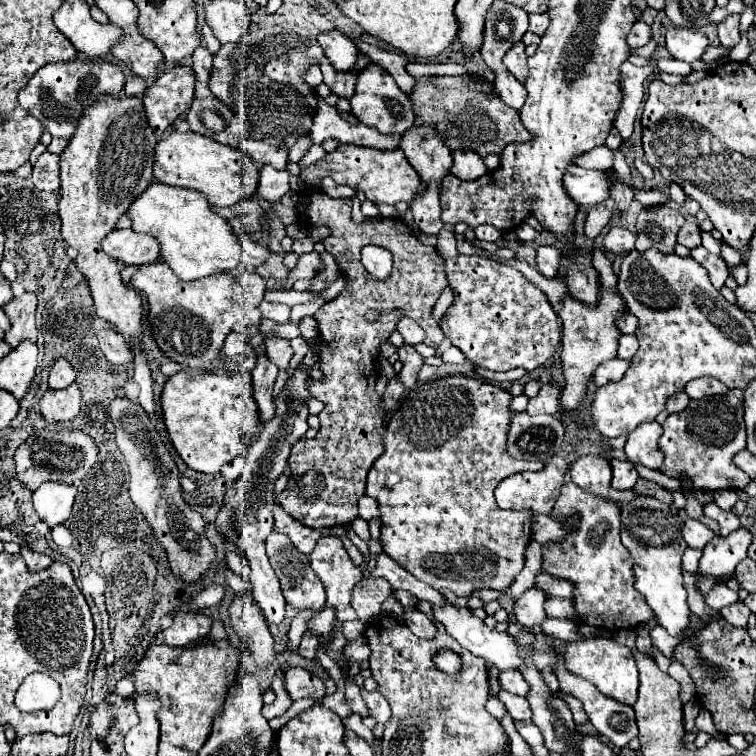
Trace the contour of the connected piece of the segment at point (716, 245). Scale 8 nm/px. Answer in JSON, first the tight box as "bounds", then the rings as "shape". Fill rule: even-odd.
{"bounds":[702,233,722,255],"shape":[[[702,233],[702,245],[714,255],[720,255],[722,251],[722,239],[714,239],[712,233]]]}

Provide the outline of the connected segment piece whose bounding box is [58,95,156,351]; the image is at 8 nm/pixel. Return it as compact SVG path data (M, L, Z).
M122 95L120 99L102 97L86 107L74 137L60 155L62 199L58 215L62 221L62 239L78 249L74 263L90 285L96 315L106 319L126 339L132 351L140 347L144 337L142 297L122 281L120 271L126 265L102 251L102 239L116 229L118 219L128 213L130 205L154 181L154 147L156 139L146 121L142 99Z

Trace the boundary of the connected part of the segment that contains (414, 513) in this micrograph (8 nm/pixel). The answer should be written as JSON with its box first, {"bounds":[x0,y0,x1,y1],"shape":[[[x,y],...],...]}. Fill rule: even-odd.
{"bounds":[366,375,544,597],"shape":[[[450,375],[450,377],[440,377],[440,379],[426,381],[426,383],[418,383],[414,389],[410,389],[406,393],[406,397],[402,399],[400,409],[394,413],[394,417],[390,419],[390,423],[386,427],[384,453],[382,453],[382,457],[378,457],[378,461],[374,461],[374,465],[368,473],[368,487],[366,487],[366,495],[374,497],[380,505],[380,515],[382,515],[380,543],[382,543],[386,555],[390,555],[396,563],[400,563],[416,579],[432,585],[434,589],[448,587],[458,597],[470,595],[478,589],[494,589],[494,591],[508,593],[508,589],[514,585],[516,575],[524,569],[524,559],[526,559],[524,553],[526,553],[526,547],[530,543],[530,527],[532,527],[534,515],[530,515],[528,511],[504,511],[504,509],[500,509],[496,505],[496,499],[494,499],[494,489],[508,475],[514,475],[518,471],[540,471],[544,465],[538,461],[518,461],[506,453],[506,437],[508,437],[510,421],[512,421],[510,403],[512,403],[512,395],[498,385],[492,385],[492,383],[486,383],[482,379],[474,379],[474,377]]]}

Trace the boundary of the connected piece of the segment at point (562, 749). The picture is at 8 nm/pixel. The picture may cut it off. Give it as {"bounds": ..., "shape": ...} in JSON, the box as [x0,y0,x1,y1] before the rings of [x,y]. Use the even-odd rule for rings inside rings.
{"bounds":[520,667,576,755],"shape":[[[536,667],[520,669],[520,673],[530,683],[526,699],[534,713],[532,721],[540,727],[548,751],[554,755],[566,755],[570,749],[576,749],[576,725],[566,701],[552,697]]]}

